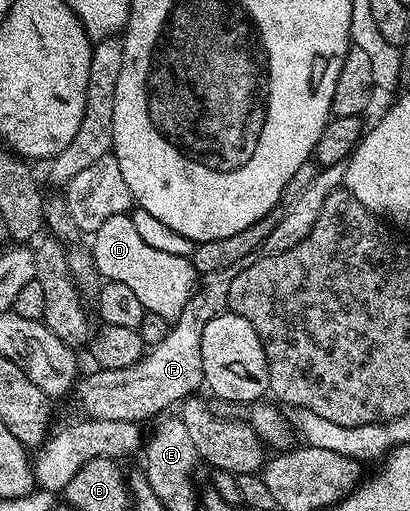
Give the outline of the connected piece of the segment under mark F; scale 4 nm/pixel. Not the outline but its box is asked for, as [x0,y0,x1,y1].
[76,255,255,421]

